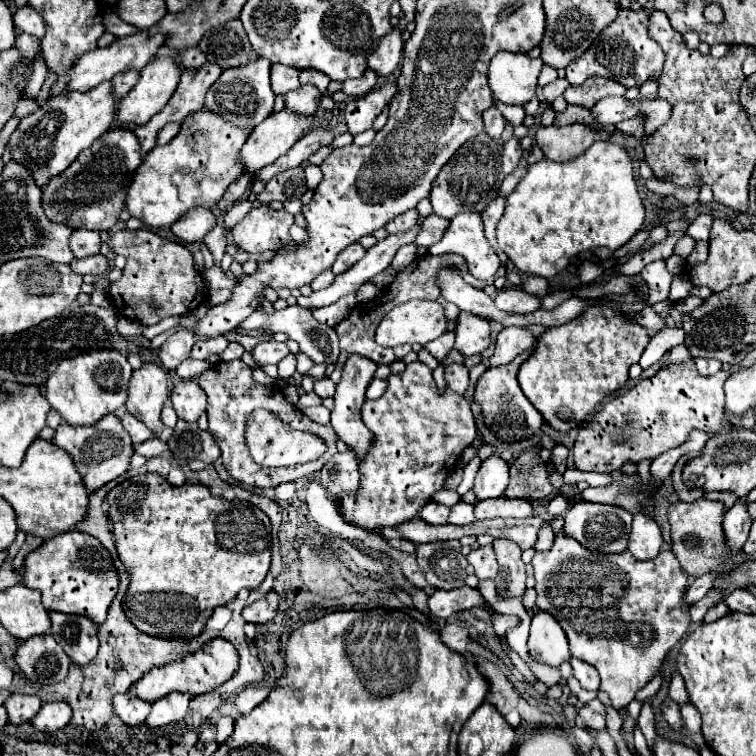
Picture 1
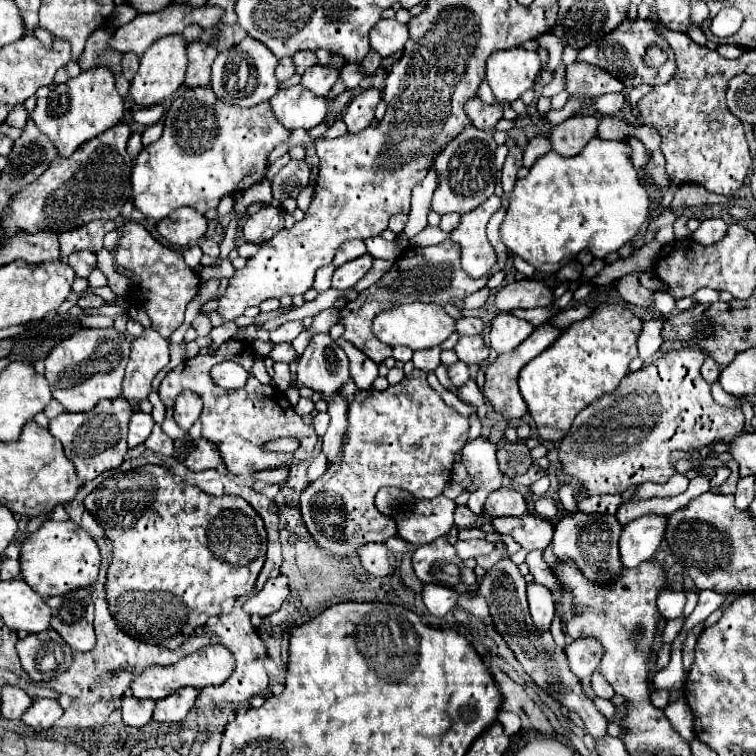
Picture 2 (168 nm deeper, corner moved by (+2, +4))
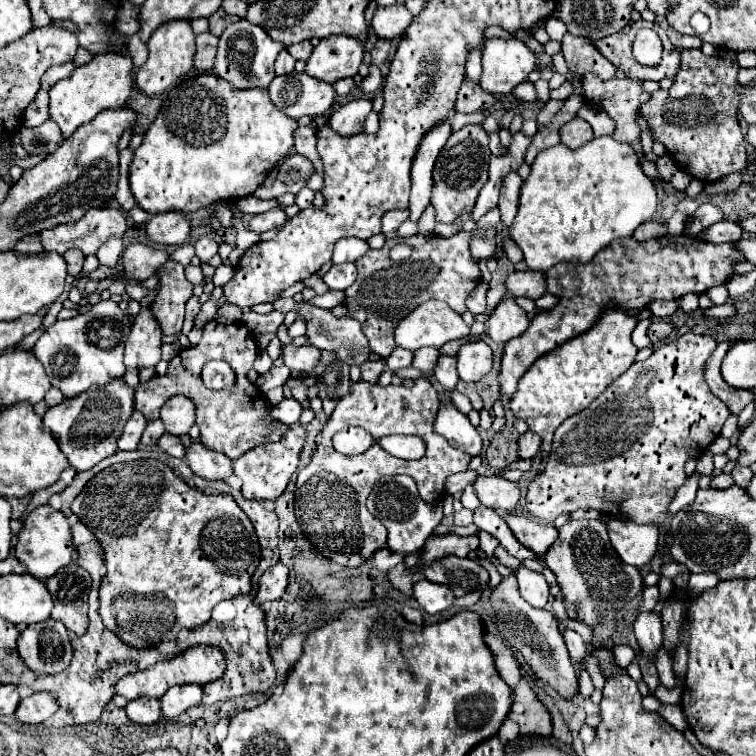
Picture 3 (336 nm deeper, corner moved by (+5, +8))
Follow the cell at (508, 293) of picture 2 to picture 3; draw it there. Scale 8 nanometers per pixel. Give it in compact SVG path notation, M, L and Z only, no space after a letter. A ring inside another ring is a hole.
M513 271L507 281L507 293L517 299L517 297L527 297L537 301L547 293L547 283L545 283L545 273L541 271Z

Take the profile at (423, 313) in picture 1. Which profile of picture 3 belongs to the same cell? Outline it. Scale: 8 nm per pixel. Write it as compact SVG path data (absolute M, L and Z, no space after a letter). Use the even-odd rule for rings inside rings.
M425 301L419 307L415 307L405 319L399 321L393 335L395 335L395 343L399 347L405 347L409 351L417 351L417 349L427 347L427 345L429 347L441 347L447 341L467 337L469 335L469 325L447 303L443 303L443 301Z

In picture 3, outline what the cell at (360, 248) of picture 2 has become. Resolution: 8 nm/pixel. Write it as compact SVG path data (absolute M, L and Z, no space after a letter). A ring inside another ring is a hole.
M343 237L335 243L333 251L333 263L347 263L347 261L357 261L361 255L365 255L369 245L363 239L357 237Z

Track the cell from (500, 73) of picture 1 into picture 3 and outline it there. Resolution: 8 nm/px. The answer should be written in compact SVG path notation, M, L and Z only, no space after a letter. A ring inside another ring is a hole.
M487 39L479 85L493 95L509 95L537 69L535 55L519 39Z

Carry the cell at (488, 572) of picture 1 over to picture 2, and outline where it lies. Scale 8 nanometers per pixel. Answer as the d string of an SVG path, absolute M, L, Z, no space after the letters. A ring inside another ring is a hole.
M468 539L468 541L456 541L456 553L460 555L460 559L474 559L478 555L486 555L494 549L492 543L484 541L484 539Z

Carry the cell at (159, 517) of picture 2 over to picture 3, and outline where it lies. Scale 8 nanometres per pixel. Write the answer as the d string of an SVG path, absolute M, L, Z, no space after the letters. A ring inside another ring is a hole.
M141 459L103 469L77 495L71 511L103 543L107 573L99 589L99 615L105 627L131 647L157 647L167 635L207 623L217 603L251 591L251 575L259 565L261 551L245 511L231 495L207 495L191 489L163 461Z

